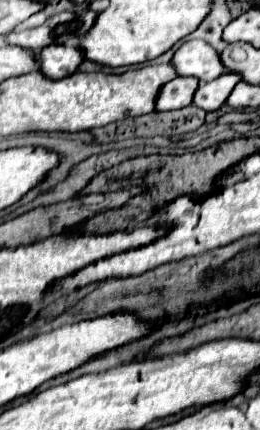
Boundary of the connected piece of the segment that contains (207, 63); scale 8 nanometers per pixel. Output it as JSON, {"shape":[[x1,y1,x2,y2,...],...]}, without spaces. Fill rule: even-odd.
{"shape":[[187,40,171,60,179,76,195,76,199,82,211,82,223,72,219,54,203,40]]}

